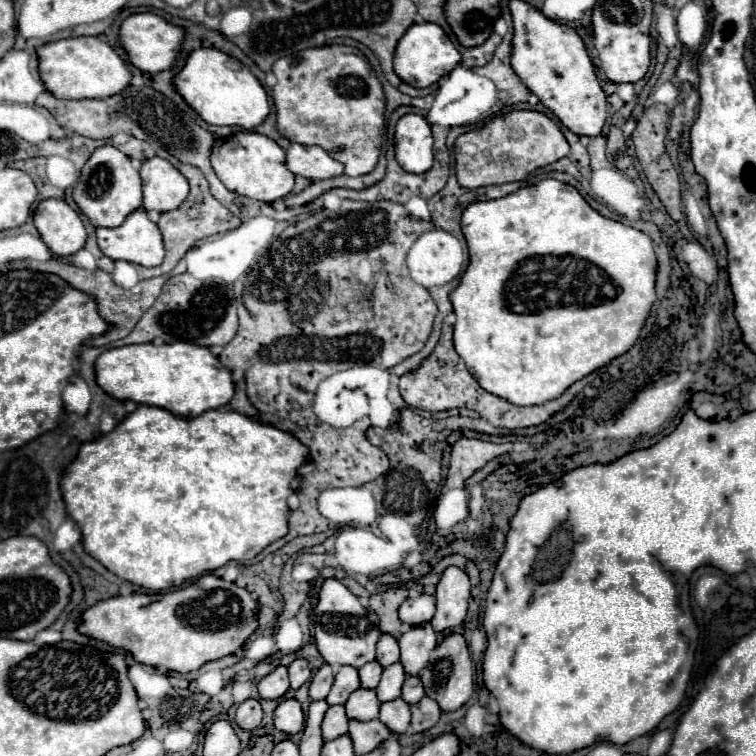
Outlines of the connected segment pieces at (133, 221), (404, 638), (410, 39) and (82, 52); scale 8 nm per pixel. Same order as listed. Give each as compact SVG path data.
M136 210L118 228L96 228L100 250L112 260L126 260L140 266L160 266L164 260L162 234L148 220L144 210Z
M430 622L410 626L400 636L400 662L406 674L418 674L430 660L430 652L436 648L436 632Z
M432 22L412 24L404 32L404 36L398 40L394 50L394 72L402 78L402 82L414 88L426 88L438 82L444 74L448 74L458 64L460 64L460 52L452 44L452 40L446 36L446 32Z
M80 36L56 40L40 46L38 70L46 90L62 100L70 98L108 98L130 84L130 70L114 48L100 36Z

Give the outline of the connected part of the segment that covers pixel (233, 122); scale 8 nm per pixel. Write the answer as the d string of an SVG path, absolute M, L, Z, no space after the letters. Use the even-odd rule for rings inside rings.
M198 48L192 50L182 66L182 70L172 78L176 92L186 100L186 104L208 124L216 126L240 126L252 130L264 122L270 114L266 92L254 74L236 58L216 50Z

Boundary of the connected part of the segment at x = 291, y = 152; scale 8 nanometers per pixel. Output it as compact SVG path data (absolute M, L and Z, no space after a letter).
M290 144L290 148L286 150L286 166L290 172L300 174L308 180L334 178L344 172L344 166L332 160L326 150L306 144Z

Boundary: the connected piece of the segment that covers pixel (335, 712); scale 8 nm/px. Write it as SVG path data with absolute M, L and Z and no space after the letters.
M342 704L330 706L326 712L326 718L322 722L322 736L324 740L334 740L348 732L348 716Z

